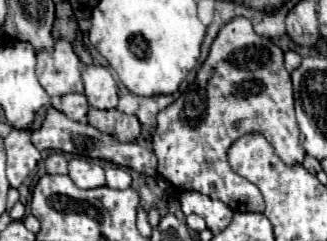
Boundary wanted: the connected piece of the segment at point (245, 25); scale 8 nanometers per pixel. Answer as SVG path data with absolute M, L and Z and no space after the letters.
M235 17L221 27L213 41L209 57L201 65L201 85L199 81L191 83L173 105L157 115L157 139L153 139L153 151L159 159L157 171L177 191L197 191L223 201L235 211L261 213L261 191L237 175L227 161L231 145L247 133L261 133L287 165L299 165L305 157L299 143L291 75L283 63L283 49L257 35L249 19Z

